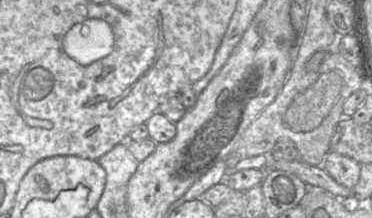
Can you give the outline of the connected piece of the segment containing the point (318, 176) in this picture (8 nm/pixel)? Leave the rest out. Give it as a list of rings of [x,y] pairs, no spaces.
[[[271,158],[270,170],[292,173],[307,186],[320,187],[340,199],[354,195],[353,188],[337,183],[322,166],[312,166],[302,161],[275,161]]]

